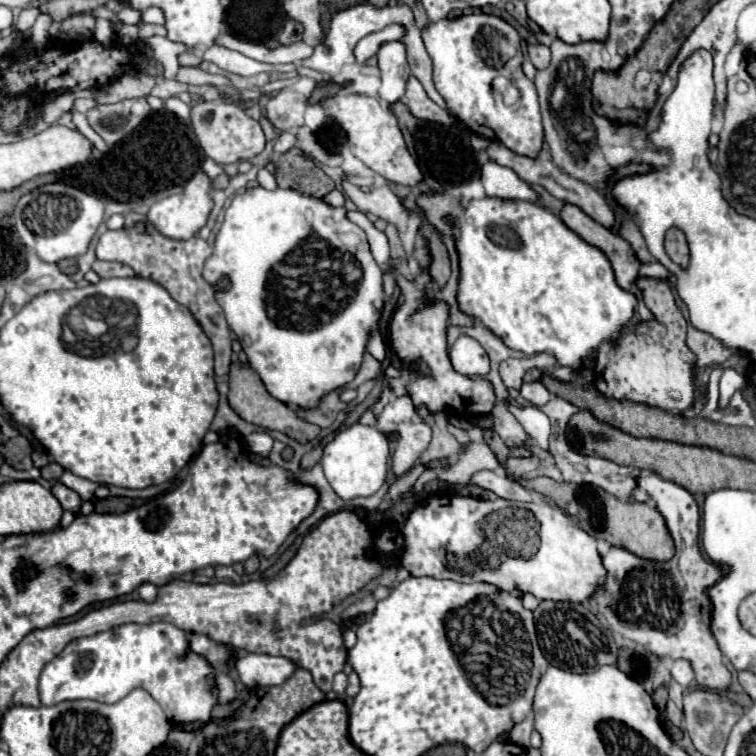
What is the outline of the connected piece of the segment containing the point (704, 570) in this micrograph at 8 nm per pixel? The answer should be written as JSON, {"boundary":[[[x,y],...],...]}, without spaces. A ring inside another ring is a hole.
{"boundary":[[[643,472],[637,478],[637,486],[655,500],[655,506],[663,514],[675,540],[677,554],[669,562],[651,562],[637,558],[623,548],[611,546],[603,556],[609,576],[605,586],[595,594],[595,610],[613,634],[621,634],[623,638],[645,646],[645,650],[659,658],[669,656],[673,660],[689,660],[701,688],[729,690],[731,672],[723,664],[723,654],[719,652],[711,632],[711,600],[705,592],[707,586],[717,582],[721,570],[717,564],[707,562],[701,556],[699,506],[691,492],[671,480],[663,480],[655,472]]]}

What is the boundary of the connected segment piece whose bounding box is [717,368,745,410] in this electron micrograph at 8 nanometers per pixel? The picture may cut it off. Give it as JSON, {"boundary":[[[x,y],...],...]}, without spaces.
{"boundary":[[[727,368],[723,370],[723,378],[721,378],[721,388],[719,388],[719,410],[725,410],[729,408],[731,404],[731,398],[737,390],[741,390],[745,384],[745,378],[741,374],[737,374],[735,370]]]}

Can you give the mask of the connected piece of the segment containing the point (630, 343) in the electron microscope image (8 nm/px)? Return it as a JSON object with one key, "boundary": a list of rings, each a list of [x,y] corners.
{"boundary":[[[639,278],[637,280],[637,288],[643,294],[643,302],[647,304],[647,308],[653,312],[653,320],[647,322],[637,322],[637,324],[627,324],[627,354],[623,354],[623,332],[617,338],[617,342],[613,340],[605,340],[599,348],[597,348],[597,362],[595,362],[595,388],[609,396],[609,398],[617,398],[617,400],[631,400],[631,402],[643,402],[667,412],[683,412],[693,404],[693,366],[695,366],[695,354],[691,354],[691,350],[685,346],[685,318],[679,312],[679,308],[675,306],[675,296],[667,284],[667,280],[655,280],[655,278]]]}

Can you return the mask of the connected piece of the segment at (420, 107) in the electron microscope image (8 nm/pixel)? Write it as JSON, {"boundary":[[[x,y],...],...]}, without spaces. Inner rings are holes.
{"boundary":[[[411,74],[407,80],[407,90],[403,96],[403,102],[409,106],[409,110],[413,112],[413,116],[421,118],[421,120],[431,120],[431,122],[443,122],[443,118],[449,116],[447,110],[439,108],[435,102],[431,102],[423,90],[423,86],[419,84],[419,80],[415,80],[415,76]]]}

